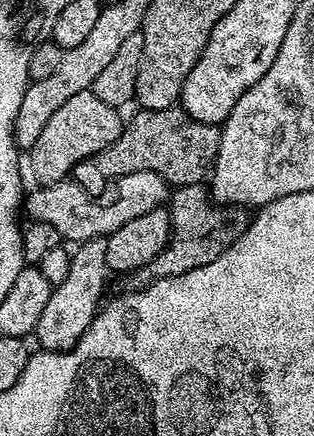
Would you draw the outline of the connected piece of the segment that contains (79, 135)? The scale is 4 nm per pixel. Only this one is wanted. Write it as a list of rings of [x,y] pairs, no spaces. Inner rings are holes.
[[[92,89],[79,92],[79,96],[71,96],[47,125],[39,140],[27,151],[27,166],[33,169],[41,186],[52,186],[54,182],[66,181],[73,174],[75,164],[79,160],[87,160],[87,156],[95,156],[95,152],[103,152],[121,134],[123,118],[120,118],[118,107],[103,104]]]

